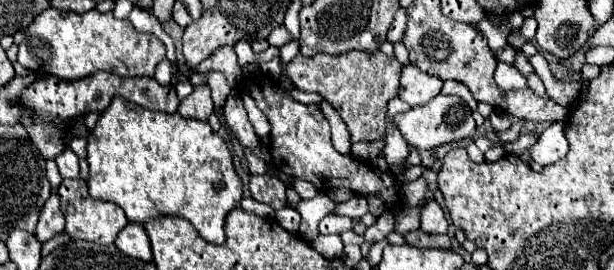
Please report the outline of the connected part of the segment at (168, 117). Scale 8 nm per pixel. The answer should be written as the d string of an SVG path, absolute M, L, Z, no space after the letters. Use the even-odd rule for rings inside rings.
M114 97L108 109L100 113L94 129L88 135L88 191L94 199L112 201L120 205L132 223L144 223L160 215L176 215L188 219L202 239L208 243L222 243L224 219L228 211L236 209L242 199L242 181L234 171L230 151L226 143L210 129L208 121L184 119L180 113L150 111L122 97Z

